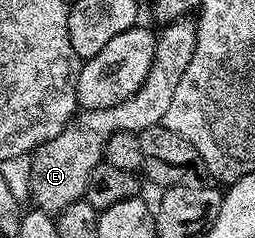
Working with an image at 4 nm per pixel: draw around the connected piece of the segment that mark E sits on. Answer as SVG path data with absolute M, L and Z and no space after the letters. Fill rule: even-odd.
M187 17L166 24L158 32L155 41L155 56L149 69L149 77L145 79L145 85L141 85L141 89L133 93L133 97L109 109L80 110L75 118L65 125L65 129L57 133L57 137L45 141L45 145L34 151L31 155L29 199L38 210L58 213L73 205L73 201L86 196L91 171L97 169L99 163L104 162L103 150L109 137L113 137L113 133L118 131L138 133L162 124L165 113L173 102L173 92L177 90L177 84L181 82L181 76L189 66L189 61L193 61L193 49L197 49L195 26L196 24Z

